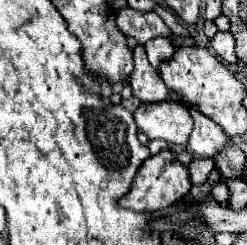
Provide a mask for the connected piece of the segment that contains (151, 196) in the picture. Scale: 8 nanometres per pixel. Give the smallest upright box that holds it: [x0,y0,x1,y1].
[121,150,191,212]

